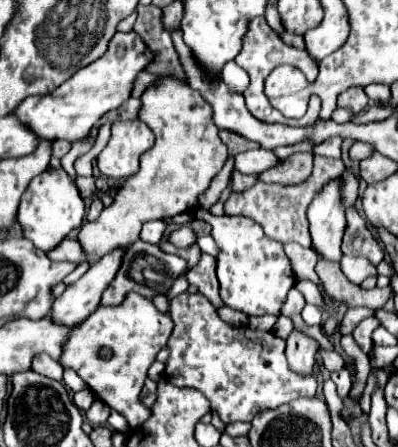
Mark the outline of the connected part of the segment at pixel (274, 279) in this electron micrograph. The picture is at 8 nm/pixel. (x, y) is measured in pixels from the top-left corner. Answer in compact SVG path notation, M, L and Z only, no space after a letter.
M199 208L195 210L195 217L213 226L211 236L219 246L215 260L223 302L249 316L279 316L287 292L295 286L295 274L291 260L283 252L283 244L267 238L257 222L243 216L214 216Z

